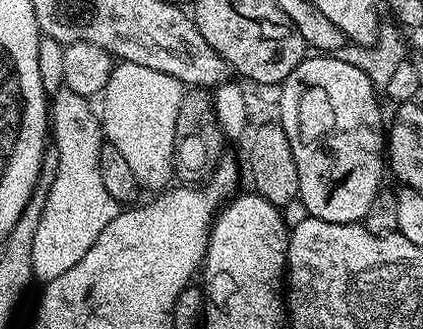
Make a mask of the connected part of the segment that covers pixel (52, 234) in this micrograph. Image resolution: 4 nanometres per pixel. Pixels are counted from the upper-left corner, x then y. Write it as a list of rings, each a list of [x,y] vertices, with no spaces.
[[[61,87],[51,96],[51,144],[58,154],[58,169],[32,243],[31,266],[37,282],[54,280],[63,270],[71,270],[95,246],[95,238],[103,234],[107,222],[119,211],[117,200],[107,194],[99,174],[103,133],[98,113],[89,104],[92,103],[88,99],[67,87]]]

